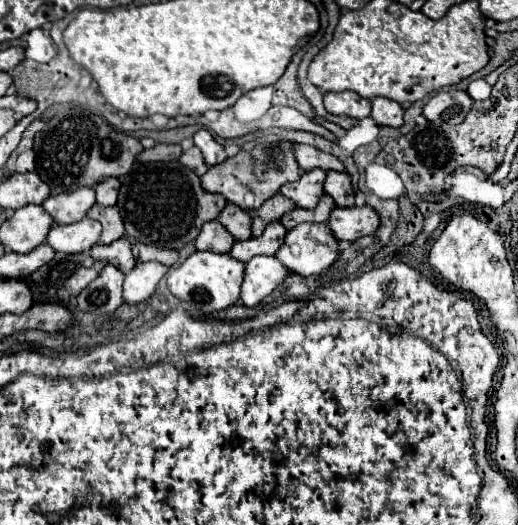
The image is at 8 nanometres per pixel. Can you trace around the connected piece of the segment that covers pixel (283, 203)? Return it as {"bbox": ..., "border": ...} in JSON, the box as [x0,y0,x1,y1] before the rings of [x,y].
{"bbox":[249,194,295,238],"border":[[[275,194],[275,196],[271,196],[269,200],[265,200],[265,202],[261,204],[261,208],[249,212],[249,214],[251,214],[251,220],[253,220],[253,224],[251,224],[253,236],[255,236],[255,238],[261,236],[265,224],[279,220],[285,212],[289,212],[289,210],[293,210],[293,208],[295,208],[295,204],[293,204],[289,198],[281,196],[281,194]]]}

